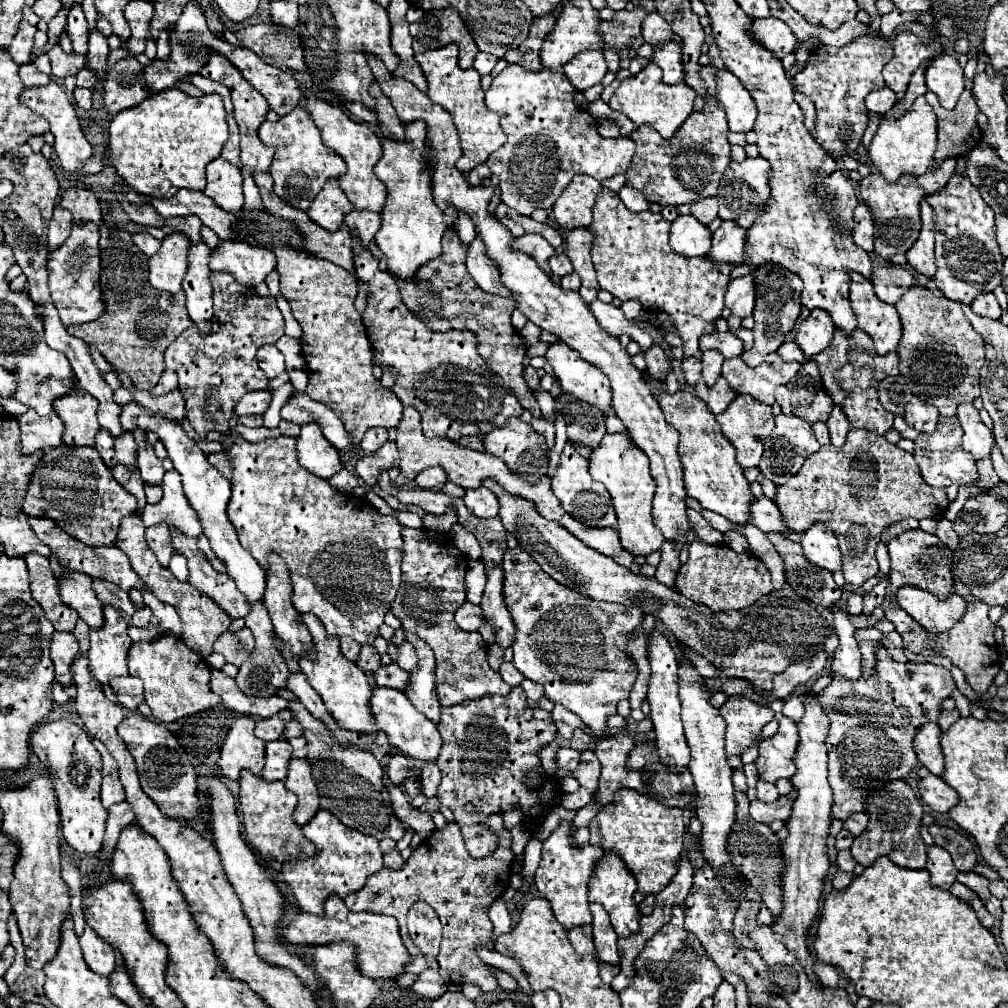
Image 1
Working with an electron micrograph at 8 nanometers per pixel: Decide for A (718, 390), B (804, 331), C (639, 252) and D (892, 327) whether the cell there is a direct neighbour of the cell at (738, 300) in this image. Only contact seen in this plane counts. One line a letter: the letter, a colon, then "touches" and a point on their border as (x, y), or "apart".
A: apart
B: apart
C: touches (724, 292)
D: apart

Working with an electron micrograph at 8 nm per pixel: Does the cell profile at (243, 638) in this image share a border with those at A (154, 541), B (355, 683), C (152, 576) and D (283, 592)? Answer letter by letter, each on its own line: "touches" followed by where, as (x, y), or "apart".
A: apart
B: apart
C: touches (216, 639)
D: apart

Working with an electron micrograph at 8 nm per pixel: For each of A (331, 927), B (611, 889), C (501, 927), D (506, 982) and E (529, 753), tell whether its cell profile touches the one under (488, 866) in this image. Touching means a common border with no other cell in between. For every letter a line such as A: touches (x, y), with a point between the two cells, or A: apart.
A: touches (366, 911)
B: apart
C: touches (491, 920)
D: touches (494, 977)
E: touches (467, 848)

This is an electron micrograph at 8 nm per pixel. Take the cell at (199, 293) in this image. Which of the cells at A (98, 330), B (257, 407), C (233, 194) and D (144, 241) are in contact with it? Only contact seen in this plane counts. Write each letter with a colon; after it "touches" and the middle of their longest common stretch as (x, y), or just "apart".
A: touches (186, 307)
B: apart
C: apart
D: apart

